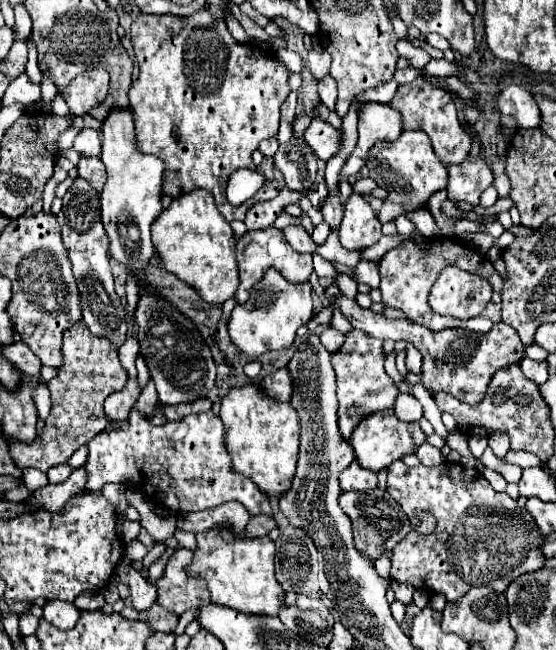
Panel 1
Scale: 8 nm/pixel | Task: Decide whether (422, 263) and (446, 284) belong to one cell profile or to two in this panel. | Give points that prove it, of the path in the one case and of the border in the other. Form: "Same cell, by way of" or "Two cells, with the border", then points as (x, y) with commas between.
Two cells, with the border (486, 281), (477, 274), (467, 273), (465, 270), (459, 269), (456, 265), (447, 265), (445, 271), (438, 276), (438, 279), (431, 287), (428, 297)

